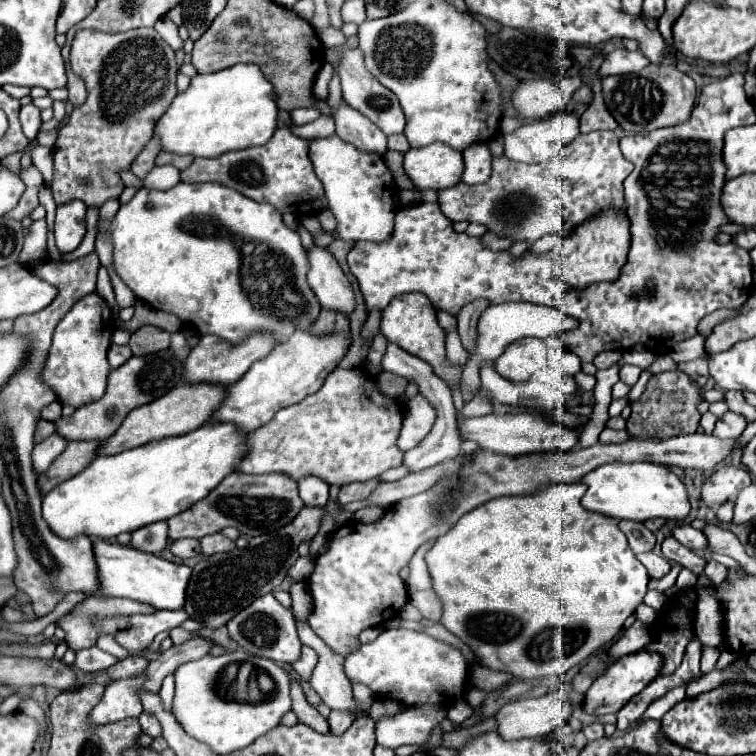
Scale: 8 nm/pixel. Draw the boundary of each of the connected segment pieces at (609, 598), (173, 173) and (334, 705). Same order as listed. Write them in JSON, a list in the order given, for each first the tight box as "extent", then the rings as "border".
[{"extent":[425,483,649,679],"border":[[[547,483],[547,487],[543,487],[543,491],[537,491],[535,495],[507,495],[507,497],[491,499],[475,507],[475,511],[469,511],[467,515],[463,515],[463,519],[459,519],[459,523],[451,527],[447,535],[441,535],[435,541],[435,545],[427,551],[425,561],[429,567],[429,575],[433,579],[433,589],[443,601],[441,623],[461,641],[465,641],[481,657],[485,667],[495,671],[507,671],[519,679],[565,675],[571,667],[581,665],[581,661],[591,657],[601,647],[609,645],[621,633],[625,619],[635,611],[639,603],[643,603],[643,597],[647,593],[647,583],[649,583],[649,575],[645,567],[637,561],[637,557],[629,549],[627,537],[619,529],[619,519],[611,519],[607,515],[587,511],[581,505],[581,498],[586,490],[587,486],[580,483]]]},{"extent":[143,165,181,191],"border":[[[165,165],[165,167],[153,167],[153,169],[149,171],[149,175],[145,177],[143,187],[165,191],[165,189],[175,187],[179,181],[181,181],[179,169],[177,169],[177,167],[171,167],[171,165]]]},{"extent":[297,621,361,715],"border":[[[297,621],[297,633],[303,645],[311,647],[319,663],[315,667],[315,673],[311,675],[311,687],[319,693],[319,697],[325,701],[329,709],[351,709],[357,715],[361,711],[355,705],[353,693],[351,693],[351,681],[343,673],[343,657],[333,653],[309,627],[307,621]]]}]

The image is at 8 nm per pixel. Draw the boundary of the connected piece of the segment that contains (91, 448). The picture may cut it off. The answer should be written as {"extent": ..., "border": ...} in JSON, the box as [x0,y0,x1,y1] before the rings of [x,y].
{"extent":[37,441,99,495],"border":[[[71,441],[63,455],[59,455],[59,459],[55,459],[55,463],[51,463],[51,467],[45,473],[37,475],[41,495],[49,493],[55,485],[83,471],[93,461],[97,445],[99,441]]]}

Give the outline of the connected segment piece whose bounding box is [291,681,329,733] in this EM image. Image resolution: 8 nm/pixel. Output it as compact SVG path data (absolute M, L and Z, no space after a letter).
M297 681L291 683L291 697L293 697L293 711L297 715L297 719L309 727L313 727L317 733L329 733L329 723L327 719L313 707L307 703L303 689Z

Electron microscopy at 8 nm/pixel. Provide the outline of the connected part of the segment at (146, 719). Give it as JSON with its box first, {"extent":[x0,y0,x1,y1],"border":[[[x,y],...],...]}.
{"extent":[139,711,161,739],"border":[[[143,711],[139,715],[139,725],[141,725],[143,733],[151,735],[153,739],[155,737],[161,737],[161,723],[159,723],[159,719],[155,719],[155,715],[149,715],[147,711]]]}

